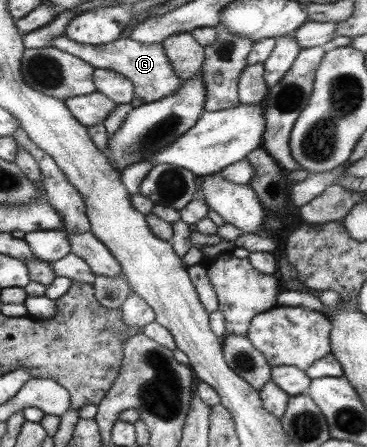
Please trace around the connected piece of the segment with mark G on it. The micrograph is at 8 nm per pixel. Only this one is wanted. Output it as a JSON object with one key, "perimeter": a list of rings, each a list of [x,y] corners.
{"perimeter":[[[64,34],[51,37],[47,44],[49,44],[49,47],[57,48],[83,60],[93,68],[107,69],[129,79],[133,89],[133,98],[130,100],[132,108],[171,95],[183,83],[179,76],[175,76],[175,72],[173,72],[167,56],[165,56],[161,44],[141,44],[128,37],[119,37],[117,40],[107,44],[90,45],[76,43],[69,40]]]}

